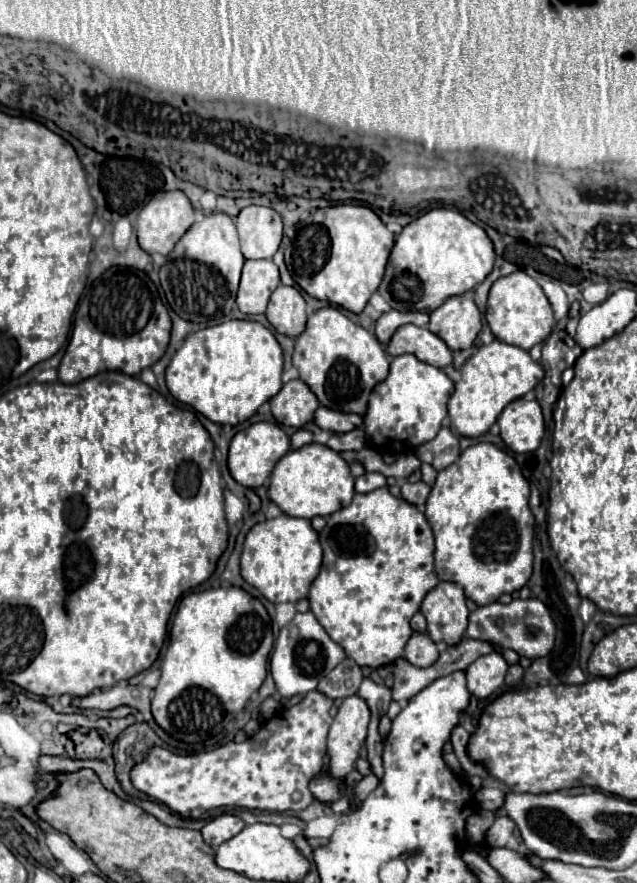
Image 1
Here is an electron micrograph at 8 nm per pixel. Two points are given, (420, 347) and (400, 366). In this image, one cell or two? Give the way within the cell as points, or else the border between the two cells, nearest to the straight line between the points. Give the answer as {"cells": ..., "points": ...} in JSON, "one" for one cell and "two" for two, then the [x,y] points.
{"cells":"two","points":[[389,357],[412,353],[423,363],[447,369]]}

